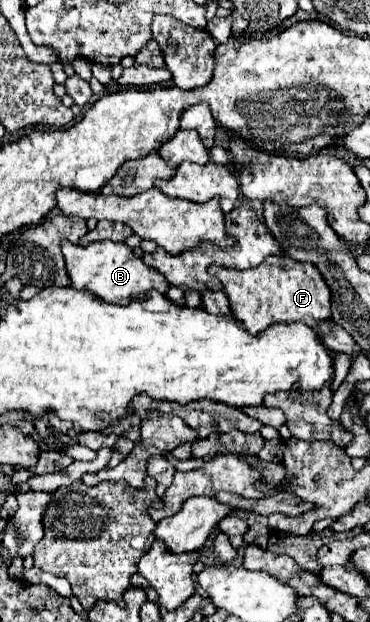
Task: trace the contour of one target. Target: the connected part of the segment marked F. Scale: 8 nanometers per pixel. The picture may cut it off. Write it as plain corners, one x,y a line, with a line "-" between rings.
267,256
259,266
249,270
211,266
209,274
219,278
233,316
249,332
261,332
275,322
305,322
315,328
321,320
331,318
331,292
317,268
309,262
297,262
287,256

